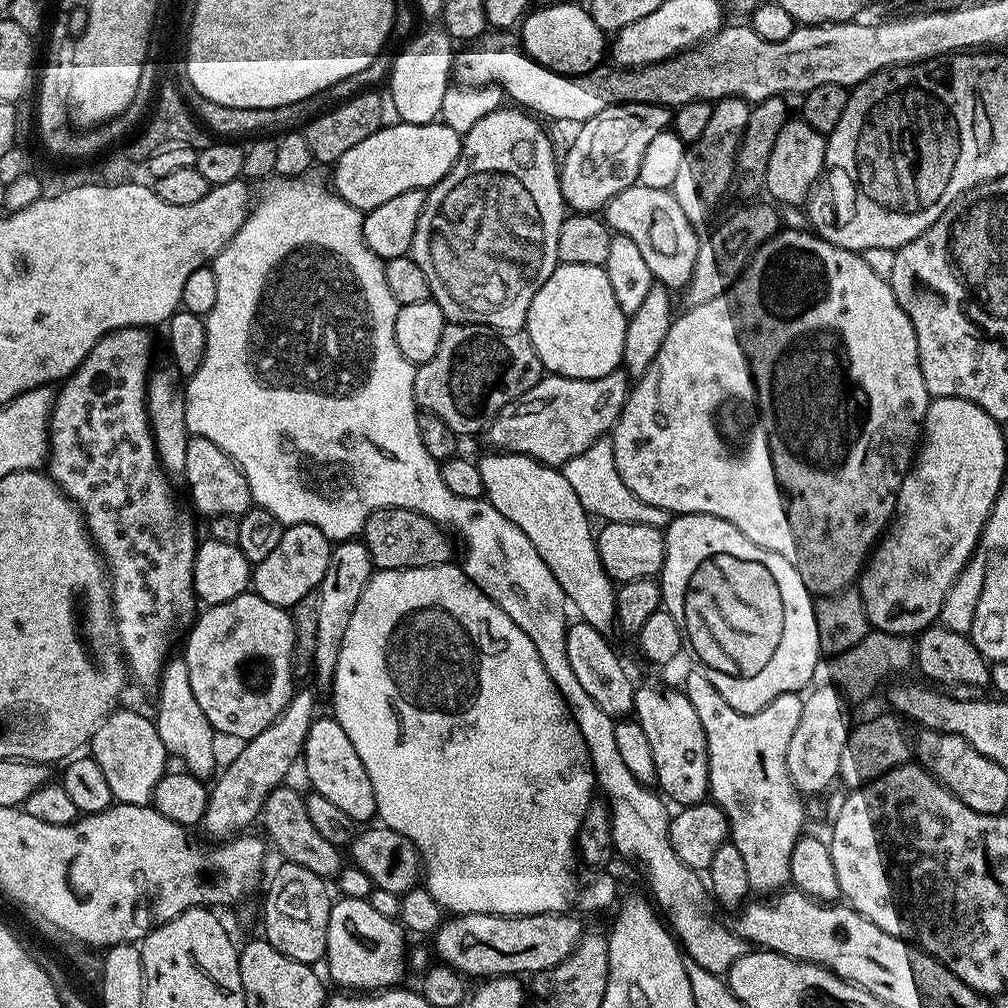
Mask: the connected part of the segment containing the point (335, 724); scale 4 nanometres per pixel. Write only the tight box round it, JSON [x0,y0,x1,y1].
[302,719,376,822]

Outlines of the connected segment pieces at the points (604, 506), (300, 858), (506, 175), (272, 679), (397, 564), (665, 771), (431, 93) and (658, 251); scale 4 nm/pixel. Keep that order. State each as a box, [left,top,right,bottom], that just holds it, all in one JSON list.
[[562,439,674,530],[262,787,342,878],[410,106,566,330],[182,590,296,742],[362,508,453,569],[634,683,709,806],[388,26,456,125],[602,184,702,290]]

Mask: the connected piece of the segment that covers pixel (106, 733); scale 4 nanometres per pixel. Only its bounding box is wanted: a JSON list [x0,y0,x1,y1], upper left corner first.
[90,710,170,805]

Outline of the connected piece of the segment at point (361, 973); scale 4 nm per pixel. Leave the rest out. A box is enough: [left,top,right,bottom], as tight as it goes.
[326,898,406,994]

